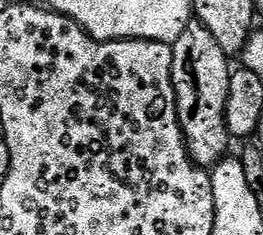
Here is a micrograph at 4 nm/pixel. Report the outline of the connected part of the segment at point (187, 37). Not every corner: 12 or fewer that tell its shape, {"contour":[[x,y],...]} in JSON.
{"contour":[[197,19],[171,44],[192,160],[227,156],[232,65]]}

